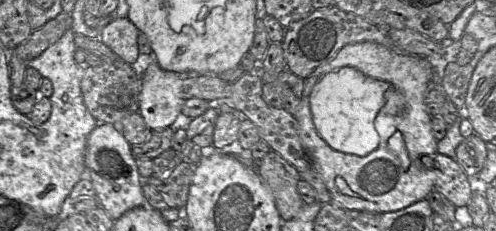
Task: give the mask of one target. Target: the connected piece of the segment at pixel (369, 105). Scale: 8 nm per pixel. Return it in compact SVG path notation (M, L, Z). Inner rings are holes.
M342 67L326 74L310 94L310 109L317 133L333 150L367 156L380 143L374 122L387 103L385 94L389 89L388 83L369 78L354 67Z

